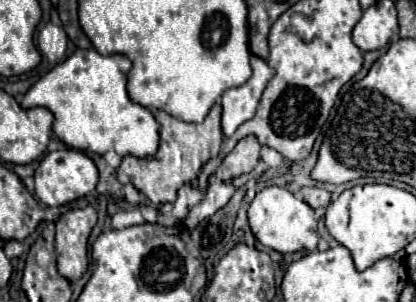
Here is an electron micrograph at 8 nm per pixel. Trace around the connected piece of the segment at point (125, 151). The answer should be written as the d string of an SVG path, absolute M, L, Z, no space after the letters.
M76 49L66 61L58 63L52 71L48 71L40 81L36 81L22 99L24 109L46 107L54 113L54 133L56 137L72 149L82 149L90 153L104 155L114 149L120 157L152 157L154 149L158 149L158 123L154 115L130 101L126 93L126 77L132 63L124 55L100 55L96 49Z

